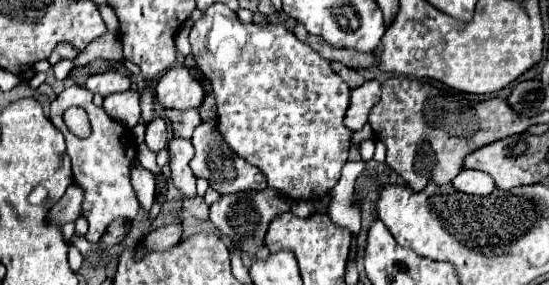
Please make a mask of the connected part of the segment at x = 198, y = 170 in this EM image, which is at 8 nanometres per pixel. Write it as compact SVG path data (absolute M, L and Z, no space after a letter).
M201 123L193 137L191 143L195 145L195 157L191 159L191 171L195 177L203 177L209 181L209 185L221 193L221 195L231 195L231 193L243 193L243 191L263 191L267 189L267 181L259 169L253 165L247 165L241 157L235 155L235 151L225 145L223 137L219 137L219 131L215 129L213 123Z

